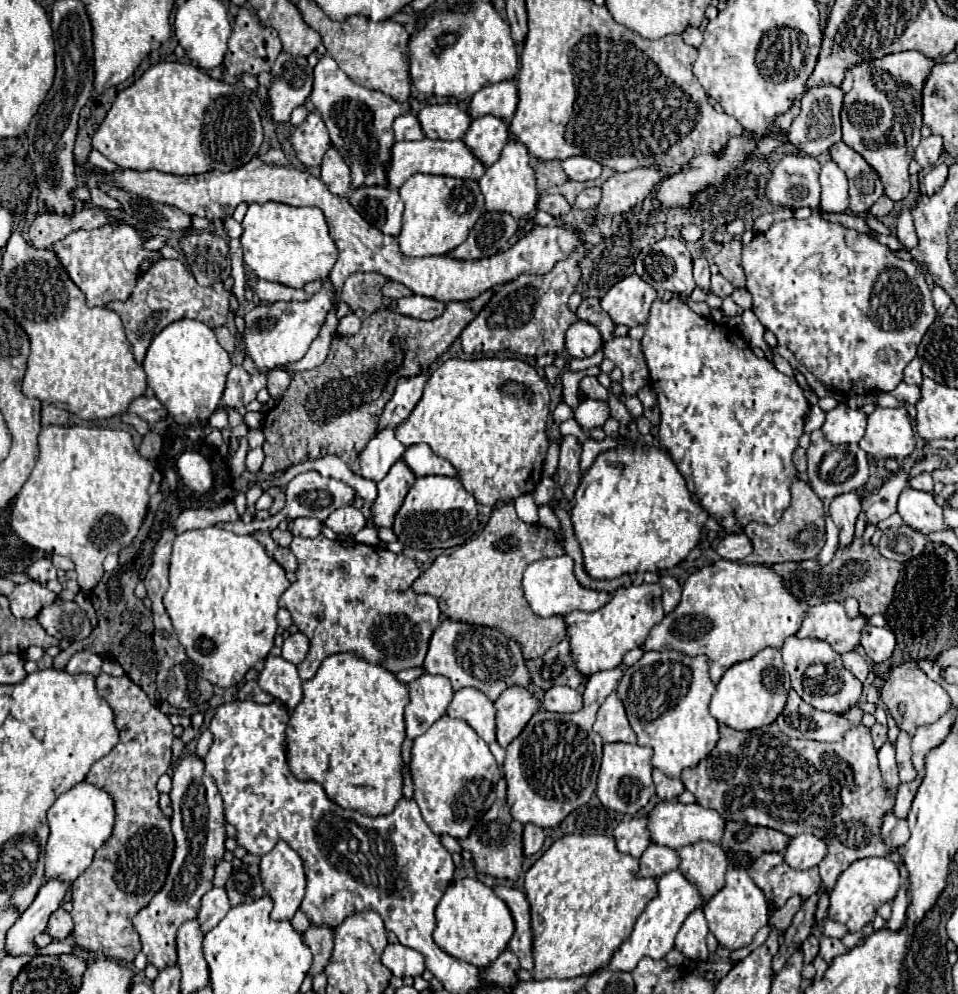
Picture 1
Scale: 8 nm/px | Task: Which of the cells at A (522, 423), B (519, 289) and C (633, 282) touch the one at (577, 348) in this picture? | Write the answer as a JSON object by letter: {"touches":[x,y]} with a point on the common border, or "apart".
{"A":"apart","B":{"touches":[565,334]},"C":"apart"}

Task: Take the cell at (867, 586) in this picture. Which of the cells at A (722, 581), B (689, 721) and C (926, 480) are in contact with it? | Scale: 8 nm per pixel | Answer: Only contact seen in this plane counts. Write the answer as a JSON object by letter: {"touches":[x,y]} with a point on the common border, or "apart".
{"A":{"touches":[785,586]},"B":"apart","C":"apart"}

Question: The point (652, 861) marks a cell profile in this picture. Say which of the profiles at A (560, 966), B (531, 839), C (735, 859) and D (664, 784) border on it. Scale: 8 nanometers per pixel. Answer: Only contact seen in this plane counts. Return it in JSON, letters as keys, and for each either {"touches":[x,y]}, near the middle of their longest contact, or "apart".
{"A":{"touches":[642,877]},"B":"apart","C":"apart","D":"apart"}

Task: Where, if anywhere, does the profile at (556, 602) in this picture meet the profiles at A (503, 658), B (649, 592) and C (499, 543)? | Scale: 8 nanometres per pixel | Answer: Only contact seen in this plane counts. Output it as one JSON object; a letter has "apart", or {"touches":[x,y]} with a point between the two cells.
{"A":"apart","B":{"touches":[587,611]},"C":{"touches":[523,592]}}

